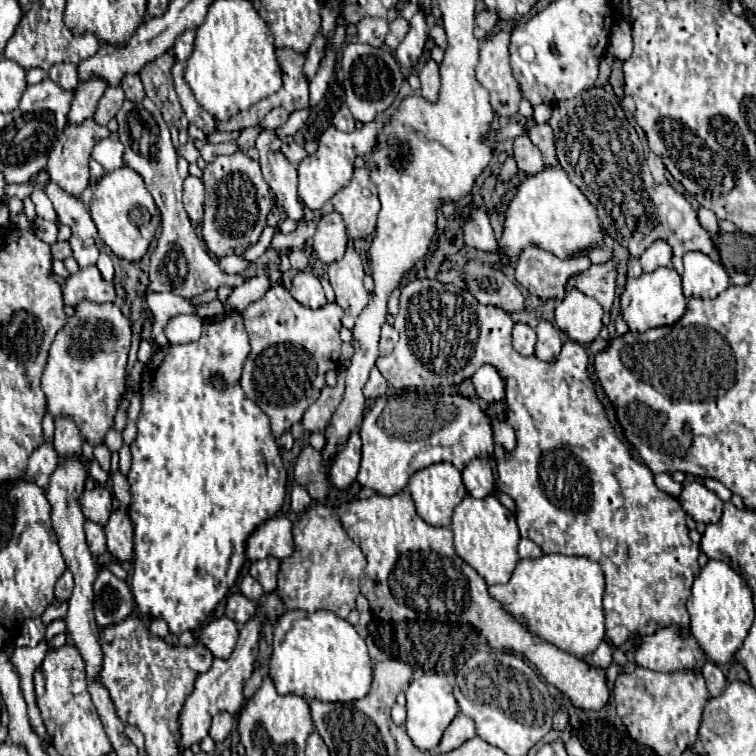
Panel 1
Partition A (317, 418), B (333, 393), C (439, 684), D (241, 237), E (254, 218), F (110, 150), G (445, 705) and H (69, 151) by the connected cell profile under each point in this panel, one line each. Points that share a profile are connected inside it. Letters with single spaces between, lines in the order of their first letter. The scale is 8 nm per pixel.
A B
C G
D E
F
H

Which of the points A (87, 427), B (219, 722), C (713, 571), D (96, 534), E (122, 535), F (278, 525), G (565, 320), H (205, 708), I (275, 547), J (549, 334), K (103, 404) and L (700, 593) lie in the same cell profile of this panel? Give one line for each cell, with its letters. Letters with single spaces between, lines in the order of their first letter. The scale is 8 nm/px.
A K
B
C L
D
E
F I
G
H
J

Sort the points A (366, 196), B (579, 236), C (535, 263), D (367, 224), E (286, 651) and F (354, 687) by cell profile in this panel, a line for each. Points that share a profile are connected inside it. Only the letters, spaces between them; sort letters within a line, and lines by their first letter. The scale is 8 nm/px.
A D
B
C
E F

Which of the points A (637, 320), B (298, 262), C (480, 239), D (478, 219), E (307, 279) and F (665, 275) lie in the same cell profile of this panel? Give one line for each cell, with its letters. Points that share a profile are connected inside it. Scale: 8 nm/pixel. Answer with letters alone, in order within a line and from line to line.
A F
B
C D
E

